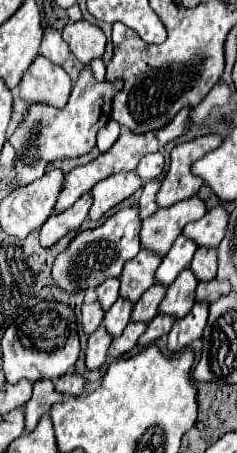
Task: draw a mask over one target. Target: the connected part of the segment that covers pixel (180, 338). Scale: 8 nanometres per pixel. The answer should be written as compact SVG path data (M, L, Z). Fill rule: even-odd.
M195 303L193 309L177 319L169 331L169 351L175 353L175 351L181 351L185 349L191 341L199 339L203 335L203 329L205 329L205 323L207 323L207 313L209 313L209 303Z

